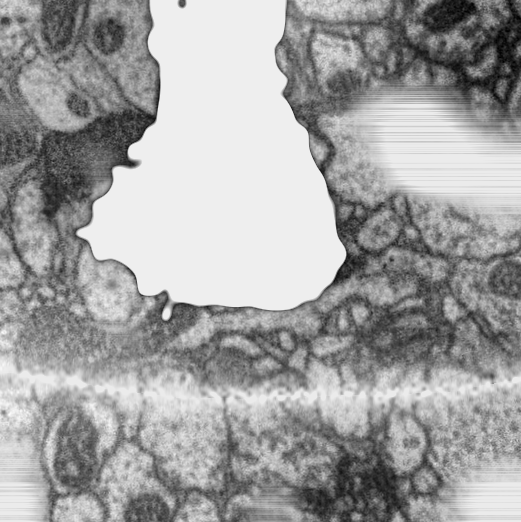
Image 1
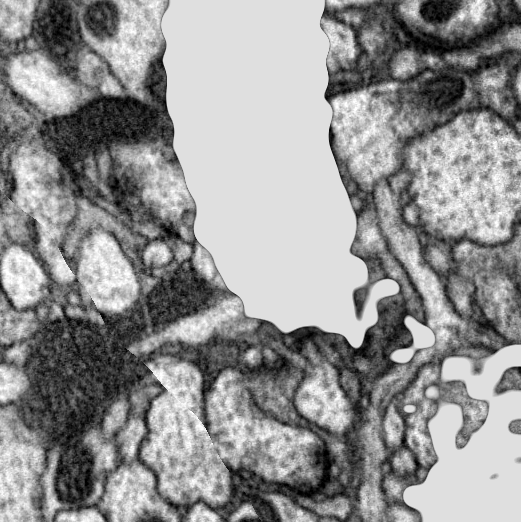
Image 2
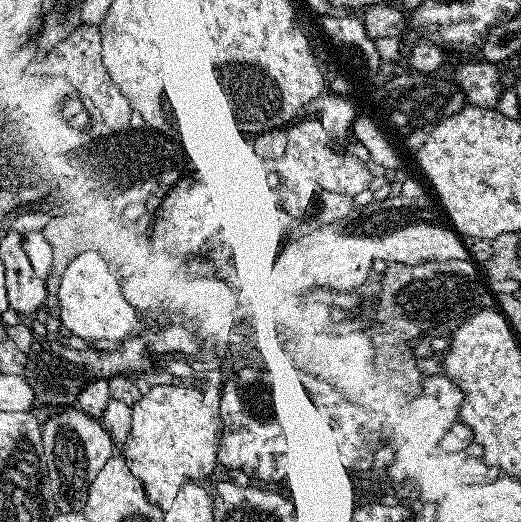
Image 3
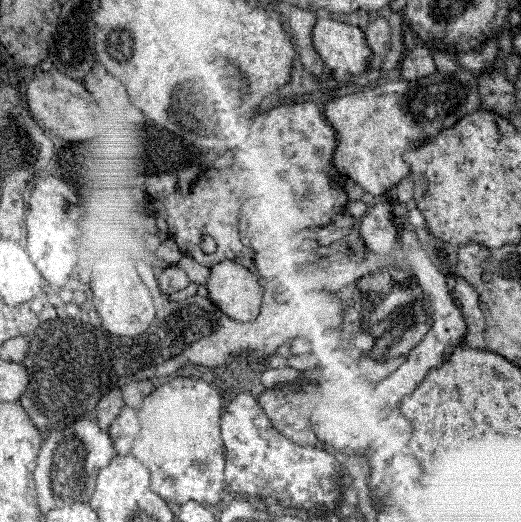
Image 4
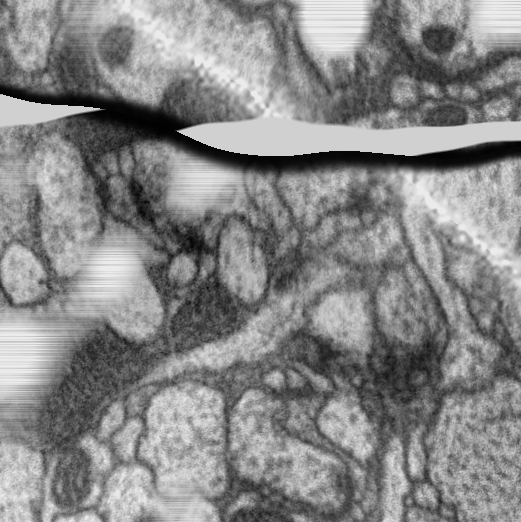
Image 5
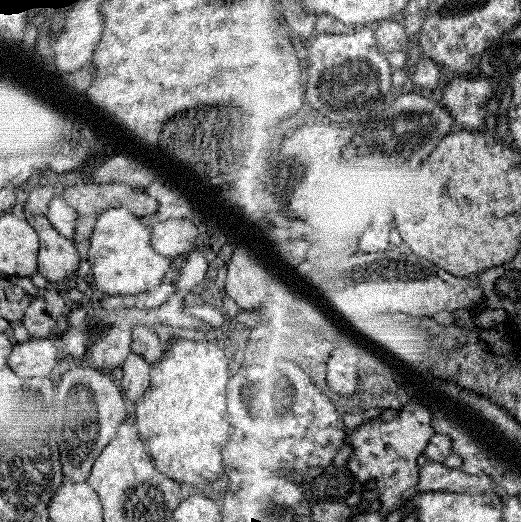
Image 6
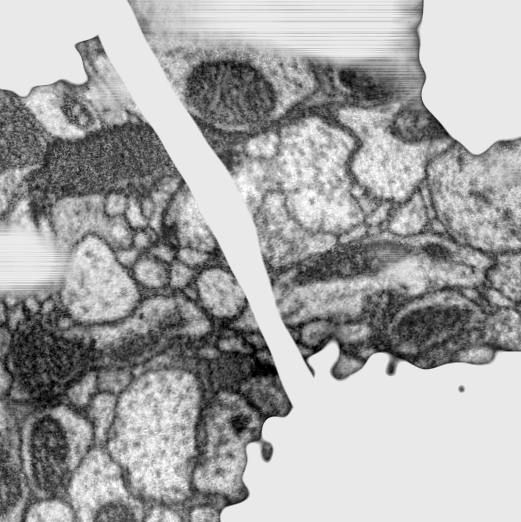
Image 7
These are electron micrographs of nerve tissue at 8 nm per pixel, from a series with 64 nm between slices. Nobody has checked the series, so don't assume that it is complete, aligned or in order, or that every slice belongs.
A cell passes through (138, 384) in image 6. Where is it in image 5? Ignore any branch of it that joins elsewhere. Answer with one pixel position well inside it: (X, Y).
(124, 443)

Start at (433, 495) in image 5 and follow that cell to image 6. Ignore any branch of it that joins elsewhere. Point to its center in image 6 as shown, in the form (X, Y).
(438, 449)

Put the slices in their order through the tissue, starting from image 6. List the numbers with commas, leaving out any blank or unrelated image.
6, 3, 7, 1, 4, 2, 5

